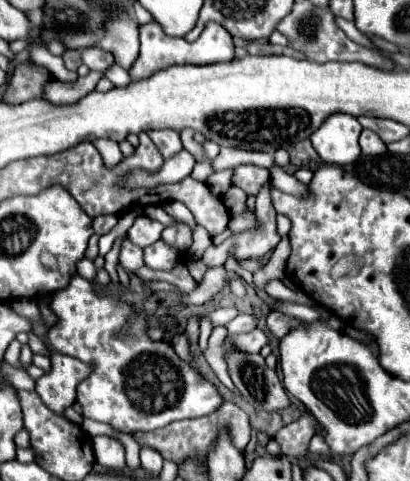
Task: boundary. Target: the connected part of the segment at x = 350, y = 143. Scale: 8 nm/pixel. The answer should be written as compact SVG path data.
M332 114L312 136L312 146L328 164L346 166L360 158L360 122L350 114Z

